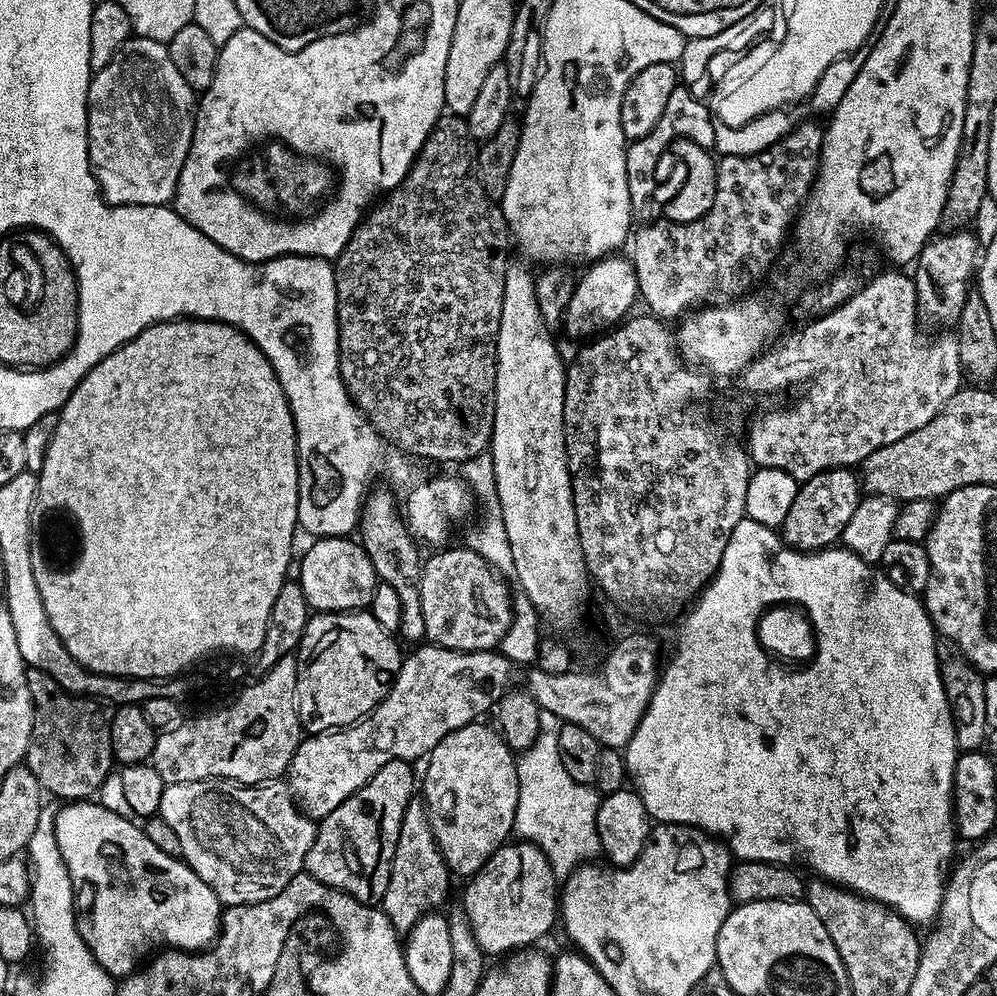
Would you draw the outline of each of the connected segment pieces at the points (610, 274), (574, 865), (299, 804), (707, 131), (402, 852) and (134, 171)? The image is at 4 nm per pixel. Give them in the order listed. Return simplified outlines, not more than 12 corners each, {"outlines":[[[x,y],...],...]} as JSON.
{"outlines":[[[609,254],[575,281],[562,328],[592,338],[637,303],[631,259]],[[560,720],[519,753],[514,832],[567,878],[600,852],[601,797],[558,754]],[[424,642],[384,699],[301,739],[286,779],[323,818],[386,762],[499,705],[496,650]],[[678,86],[658,126],[627,145],[633,209],[676,140],[715,149],[713,113]],[[428,809],[402,816],[382,901],[411,932],[448,896],[450,869]],[[125,42],[86,89],[109,204],[167,205],[198,96],[167,43]]]}

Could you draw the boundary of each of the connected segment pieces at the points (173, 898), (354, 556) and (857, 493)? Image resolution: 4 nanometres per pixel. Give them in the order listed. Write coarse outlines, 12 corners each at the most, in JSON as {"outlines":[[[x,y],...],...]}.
{"outlines":[[[99,802],[56,834],[78,934],[113,978],[203,950],[222,905]],[[311,541],[298,583],[309,609],[364,610],[378,579],[360,542]],[[855,471],[796,489],[782,525],[799,552],[835,545],[861,499]]]}

